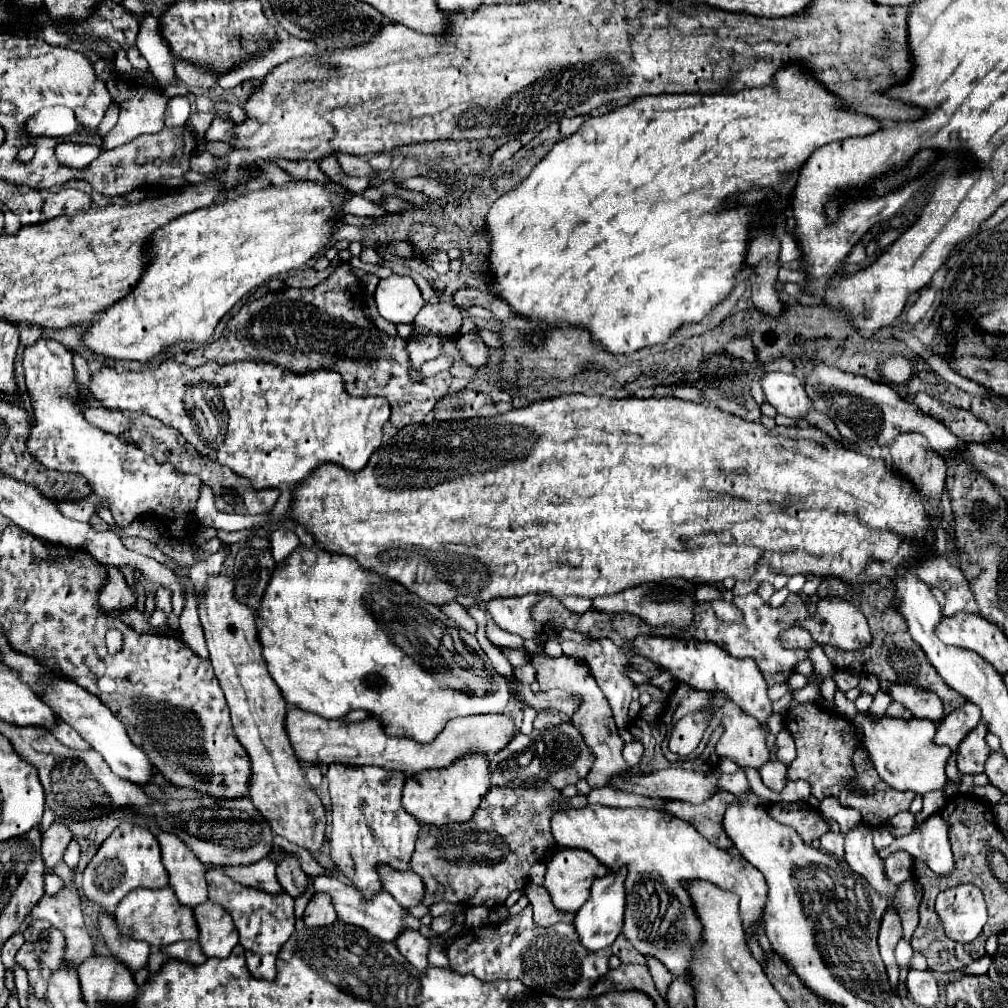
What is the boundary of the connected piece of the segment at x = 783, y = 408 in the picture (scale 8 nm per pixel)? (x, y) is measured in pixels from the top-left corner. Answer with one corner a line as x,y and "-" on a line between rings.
766,373
762,379
762,389
768,403
786,417
802,421
804,415
812,411
810,397
806,395
804,385
796,375
788,373

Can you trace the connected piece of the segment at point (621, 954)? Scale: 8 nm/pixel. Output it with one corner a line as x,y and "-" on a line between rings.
618,935
618,939
614,941
612,953
614,953
622,963
640,963
640,965
646,965
646,957
640,955
622,935

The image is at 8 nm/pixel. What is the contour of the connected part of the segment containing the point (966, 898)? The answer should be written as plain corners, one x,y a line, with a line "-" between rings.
958,885
952,887
950,893
940,893
936,897
936,913
944,925
944,933
960,943
970,943
974,941
984,923
986,923
986,903
984,903
984,895
976,885

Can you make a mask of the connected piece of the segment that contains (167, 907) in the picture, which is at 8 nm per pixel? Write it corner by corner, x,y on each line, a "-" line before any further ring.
170,887
164,889
138,889
130,891
122,903
112,913
116,927
120,929
122,935
136,939
136,941
146,941
152,947
164,947
176,941
186,941
186,939
198,939
198,927
194,919
194,911
182,903
178,903
174,891

